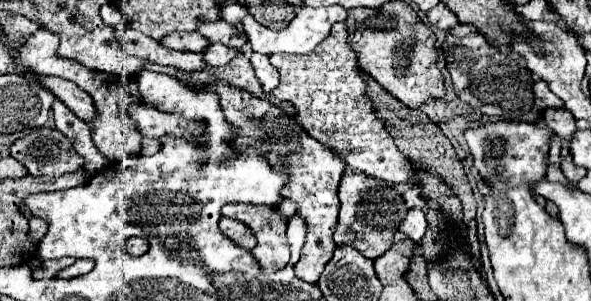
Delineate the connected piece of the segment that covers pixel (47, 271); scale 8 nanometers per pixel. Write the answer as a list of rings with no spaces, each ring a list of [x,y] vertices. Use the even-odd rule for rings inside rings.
[[[62,257],[62,259],[54,259],[54,261],[44,261],[42,267],[38,271],[34,271],[36,279],[50,279],[56,275],[56,271],[72,265],[76,259],[74,257]]]

